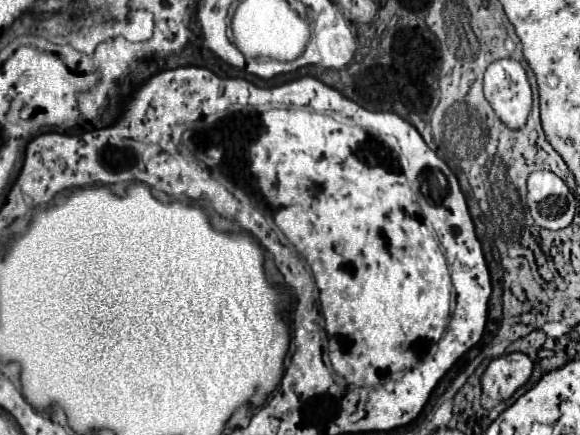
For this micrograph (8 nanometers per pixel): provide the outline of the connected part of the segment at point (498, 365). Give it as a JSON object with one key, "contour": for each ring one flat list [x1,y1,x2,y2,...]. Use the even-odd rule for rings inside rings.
{"contour":[[507,353,493,359,481,375,483,393,495,401,507,401,533,373,533,361,525,353]]}

